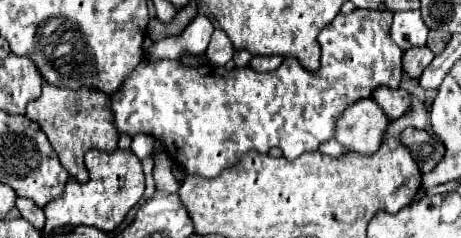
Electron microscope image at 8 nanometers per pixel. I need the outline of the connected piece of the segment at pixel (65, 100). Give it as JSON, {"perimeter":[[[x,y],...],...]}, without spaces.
{"perimeter":[[[44,84],[40,98],[36,102],[30,102],[26,116],[36,120],[42,128],[42,132],[48,136],[52,148],[56,150],[62,166],[74,176],[80,184],[88,182],[88,172],[84,166],[84,154],[92,148],[114,152],[118,144],[116,126],[112,126],[112,108],[110,108],[110,96],[96,90],[96,88],[58,88]]]}

